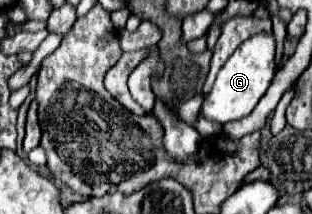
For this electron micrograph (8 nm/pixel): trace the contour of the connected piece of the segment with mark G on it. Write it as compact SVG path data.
M255 34L247 38L219 70L211 92L205 96L201 114L213 122L219 120L231 122L251 114L261 96L265 94L265 90L269 88L273 74L275 74L275 38L271 34Z

